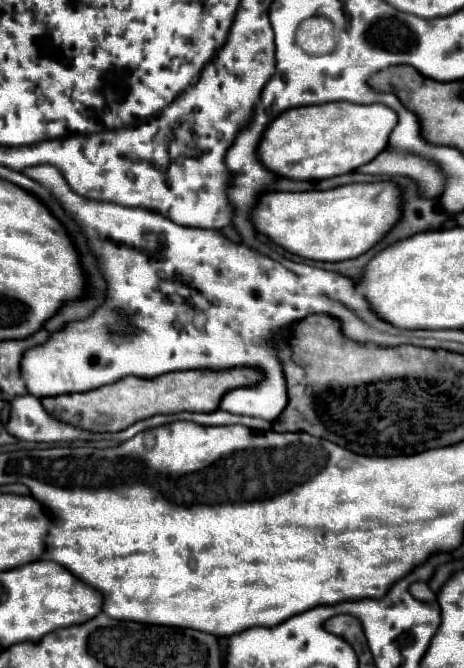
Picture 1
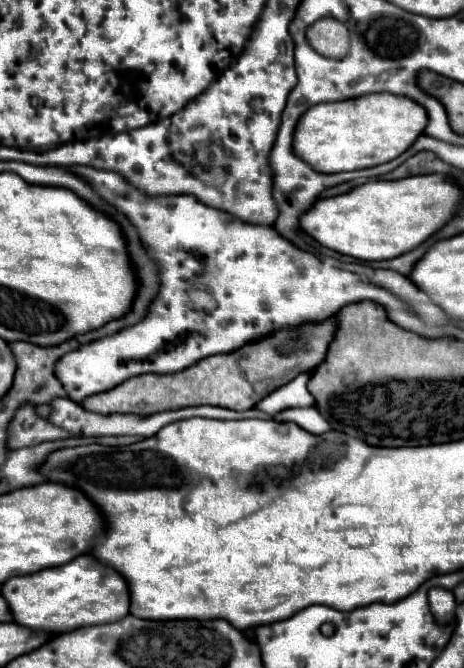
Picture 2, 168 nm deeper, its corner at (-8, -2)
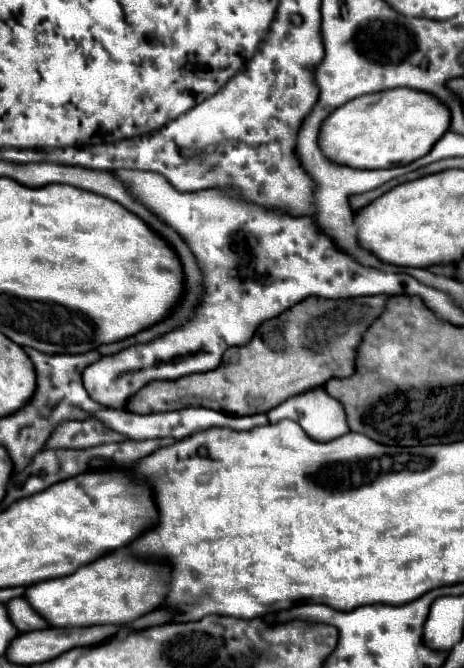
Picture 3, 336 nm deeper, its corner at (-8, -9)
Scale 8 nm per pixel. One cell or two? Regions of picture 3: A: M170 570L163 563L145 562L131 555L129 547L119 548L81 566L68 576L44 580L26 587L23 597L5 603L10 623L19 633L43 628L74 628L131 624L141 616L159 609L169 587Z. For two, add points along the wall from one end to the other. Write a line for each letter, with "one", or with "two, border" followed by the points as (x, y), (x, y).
A: two, border (23, 597), (36, 612), (49, 627)

